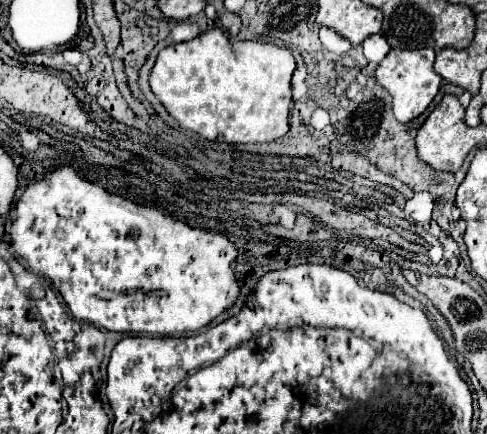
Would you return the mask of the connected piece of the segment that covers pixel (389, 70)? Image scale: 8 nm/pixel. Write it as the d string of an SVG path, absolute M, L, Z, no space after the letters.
M397 48L397 50L391 50L375 70L377 80L393 96L393 114L399 122L411 122L413 118L417 118L421 112L425 112L425 108L437 96L443 78L433 70L433 62L435 62L433 48L419 48L419 50Z

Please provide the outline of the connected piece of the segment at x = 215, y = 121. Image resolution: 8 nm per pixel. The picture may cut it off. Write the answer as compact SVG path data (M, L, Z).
M211 28L189 42L163 48L149 82L155 96L183 128L207 140L249 144L273 142L289 132L293 72L291 50L259 40L231 40L221 28Z

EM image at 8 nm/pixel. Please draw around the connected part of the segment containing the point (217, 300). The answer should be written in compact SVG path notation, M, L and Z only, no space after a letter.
M37 178L33 182L29 182L25 192L21 194L21 198L17 200L17 204L13 208L11 248L13 248L13 252L19 254L19 258L25 262L25 266L31 272L47 276L53 282L53 286L59 290L59 294L67 302L73 318L77 318L81 322L89 322L97 328L101 326L105 330L113 330L113 332L147 332L147 334L157 334L157 336L195 332L195 330L207 326L209 322L213 322L223 312L227 312L239 296L239 278L235 276L235 266L233 266L235 258L237 258L237 246L225 234L203 230L203 228L191 228L185 222L179 222L177 218L165 214L161 208L155 208L151 204L137 204L129 198L113 194L113 192L105 190L103 186L97 186L97 184L81 180L81 178L79 180L77 178L69 178L69 180L63 178L63 184L59 180L49 182L49 178L39 180L39 184L37 184Z

